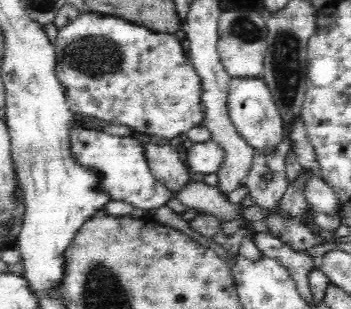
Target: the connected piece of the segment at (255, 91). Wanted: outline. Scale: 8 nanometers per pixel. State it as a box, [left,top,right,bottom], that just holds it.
[227,78,286,155]

